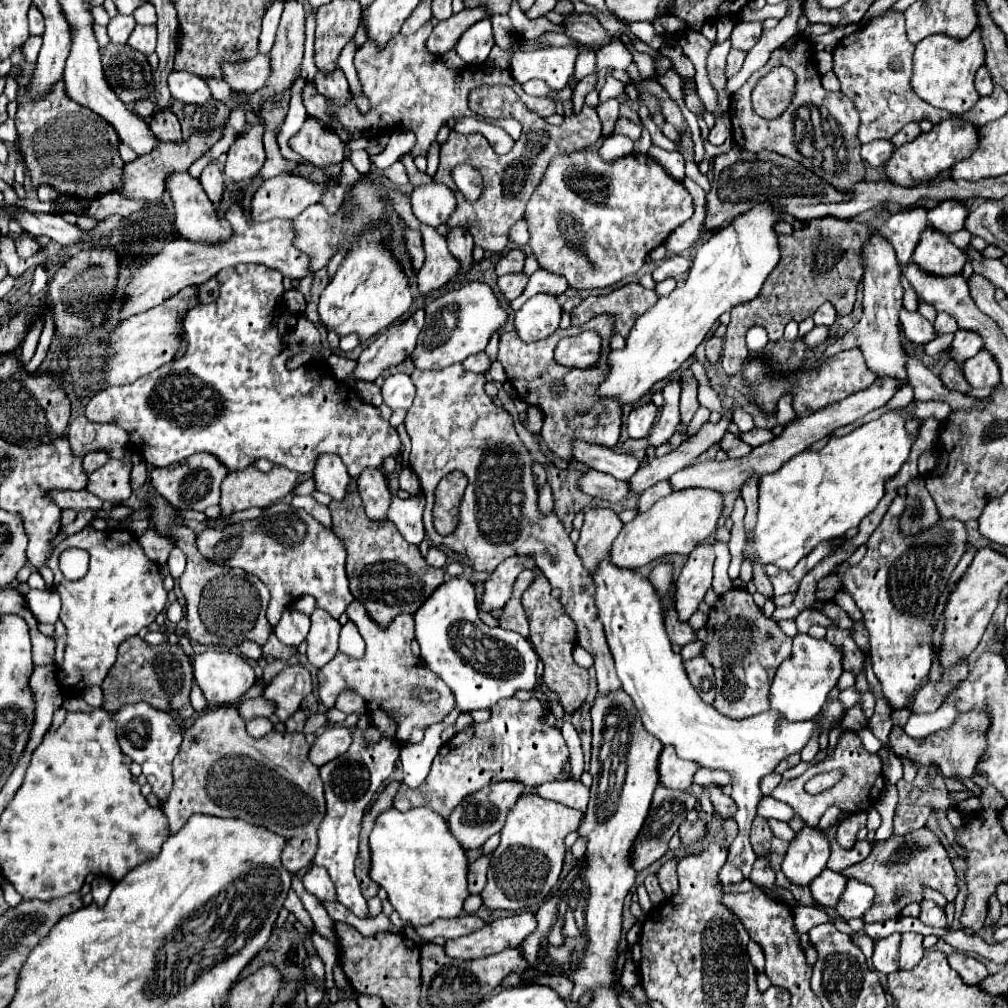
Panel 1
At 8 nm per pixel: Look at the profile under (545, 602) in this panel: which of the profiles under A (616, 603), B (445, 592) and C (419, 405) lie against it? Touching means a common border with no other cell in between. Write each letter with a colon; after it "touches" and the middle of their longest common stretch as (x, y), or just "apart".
A: apart
B: touches (533, 648)
C: touches (570, 618)

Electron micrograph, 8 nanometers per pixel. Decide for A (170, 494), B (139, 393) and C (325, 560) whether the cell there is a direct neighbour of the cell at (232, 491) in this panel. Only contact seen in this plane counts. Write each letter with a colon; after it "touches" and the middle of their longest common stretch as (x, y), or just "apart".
A: touches (220, 487)
B: touches (287, 468)
C: touches (271, 504)

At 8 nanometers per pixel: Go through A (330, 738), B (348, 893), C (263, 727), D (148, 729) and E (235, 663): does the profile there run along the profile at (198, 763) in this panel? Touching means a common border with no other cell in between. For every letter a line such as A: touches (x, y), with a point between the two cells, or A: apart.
A: touches (310, 760)
B: touches (323, 814)
C: touches (253, 736)
D: touches (171, 768)
E: touches (222, 706)

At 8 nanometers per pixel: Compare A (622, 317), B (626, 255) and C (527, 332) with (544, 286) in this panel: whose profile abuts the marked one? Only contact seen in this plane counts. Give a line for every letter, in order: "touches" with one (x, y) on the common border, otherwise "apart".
A: apart
B: touches (556, 274)
C: touches (537, 294)

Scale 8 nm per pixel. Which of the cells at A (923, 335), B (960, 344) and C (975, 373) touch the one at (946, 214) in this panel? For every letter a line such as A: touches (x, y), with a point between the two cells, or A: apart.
A: apart
B: apart
C: apart

